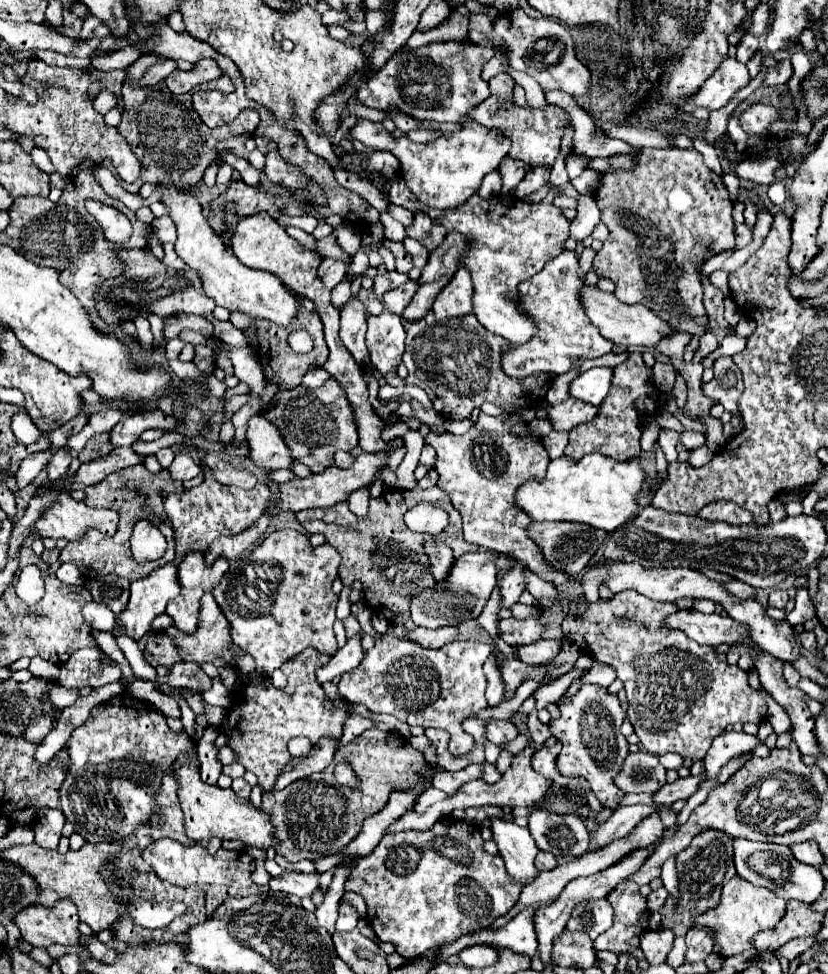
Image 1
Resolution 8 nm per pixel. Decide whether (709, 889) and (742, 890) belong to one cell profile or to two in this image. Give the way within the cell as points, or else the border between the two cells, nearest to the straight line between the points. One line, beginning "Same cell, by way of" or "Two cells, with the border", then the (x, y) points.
Two cells, with the border (695, 926), (696, 919), (700, 915), (703, 915), (704, 913), (706, 913), (706, 911), (715, 909), (720, 904), (721, 890), (723, 884), (737, 876)

